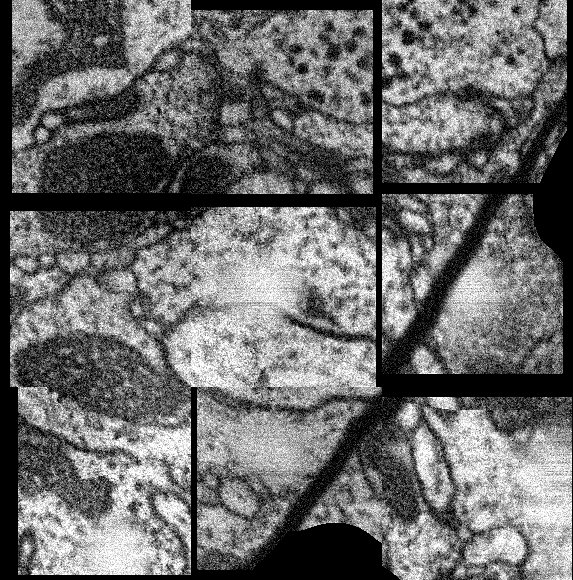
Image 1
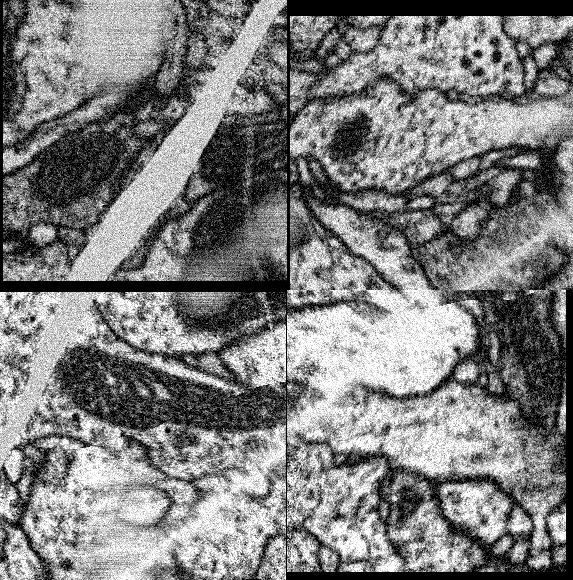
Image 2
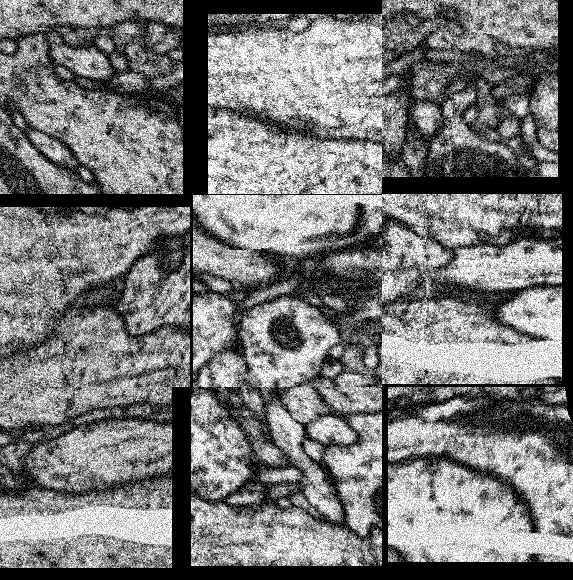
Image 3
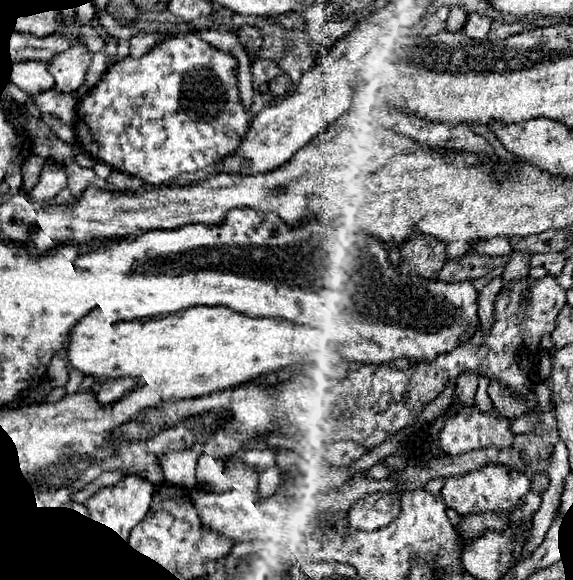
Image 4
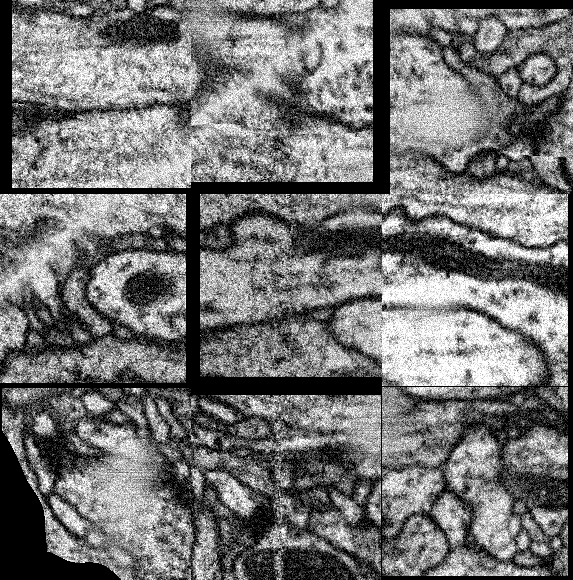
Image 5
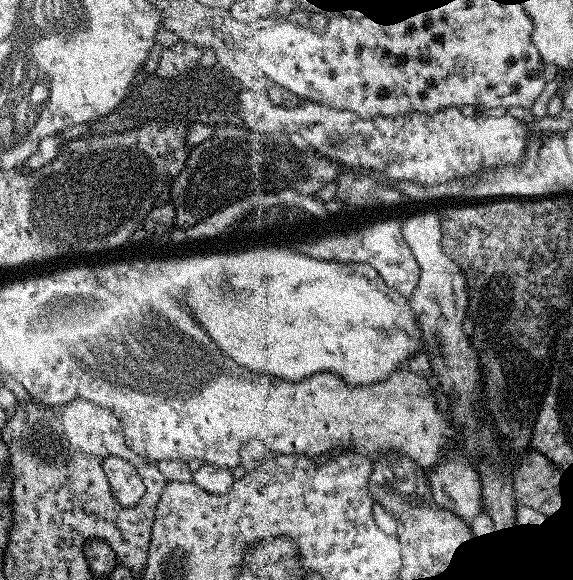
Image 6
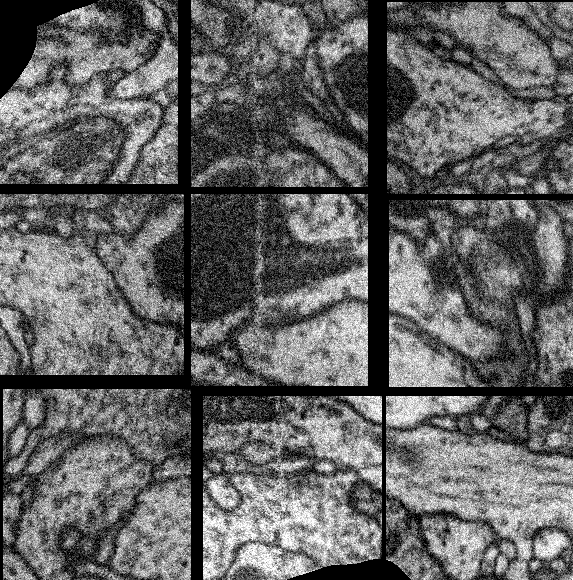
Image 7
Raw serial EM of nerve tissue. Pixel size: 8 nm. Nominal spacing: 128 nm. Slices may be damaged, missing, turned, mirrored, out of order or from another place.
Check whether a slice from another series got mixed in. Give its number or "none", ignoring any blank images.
none

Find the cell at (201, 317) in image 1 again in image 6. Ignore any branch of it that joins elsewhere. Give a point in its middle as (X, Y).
(278, 315)

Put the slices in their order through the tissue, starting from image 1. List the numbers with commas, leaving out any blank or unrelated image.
1, 6, 2, 7, 4, 5, 3

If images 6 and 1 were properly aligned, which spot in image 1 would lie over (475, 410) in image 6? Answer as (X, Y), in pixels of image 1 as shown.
(462, 426)

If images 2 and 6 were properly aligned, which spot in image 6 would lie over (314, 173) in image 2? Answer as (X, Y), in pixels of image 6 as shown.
(337, 166)

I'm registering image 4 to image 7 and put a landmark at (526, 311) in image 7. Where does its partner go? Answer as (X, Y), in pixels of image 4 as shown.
(37, 271)

